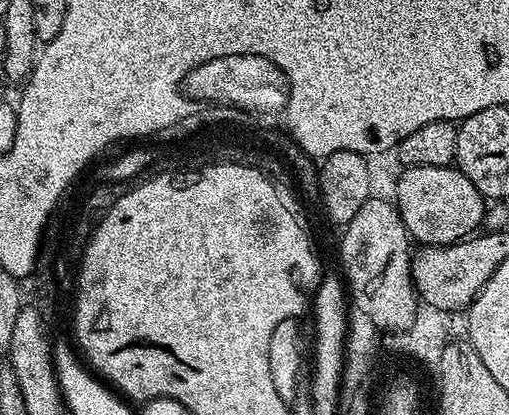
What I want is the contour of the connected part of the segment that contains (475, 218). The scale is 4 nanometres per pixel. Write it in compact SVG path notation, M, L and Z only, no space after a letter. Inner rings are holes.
M453 165L407 166L398 178L396 205L411 239L422 246L452 246L469 238L483 225L488 209L487 199Z

